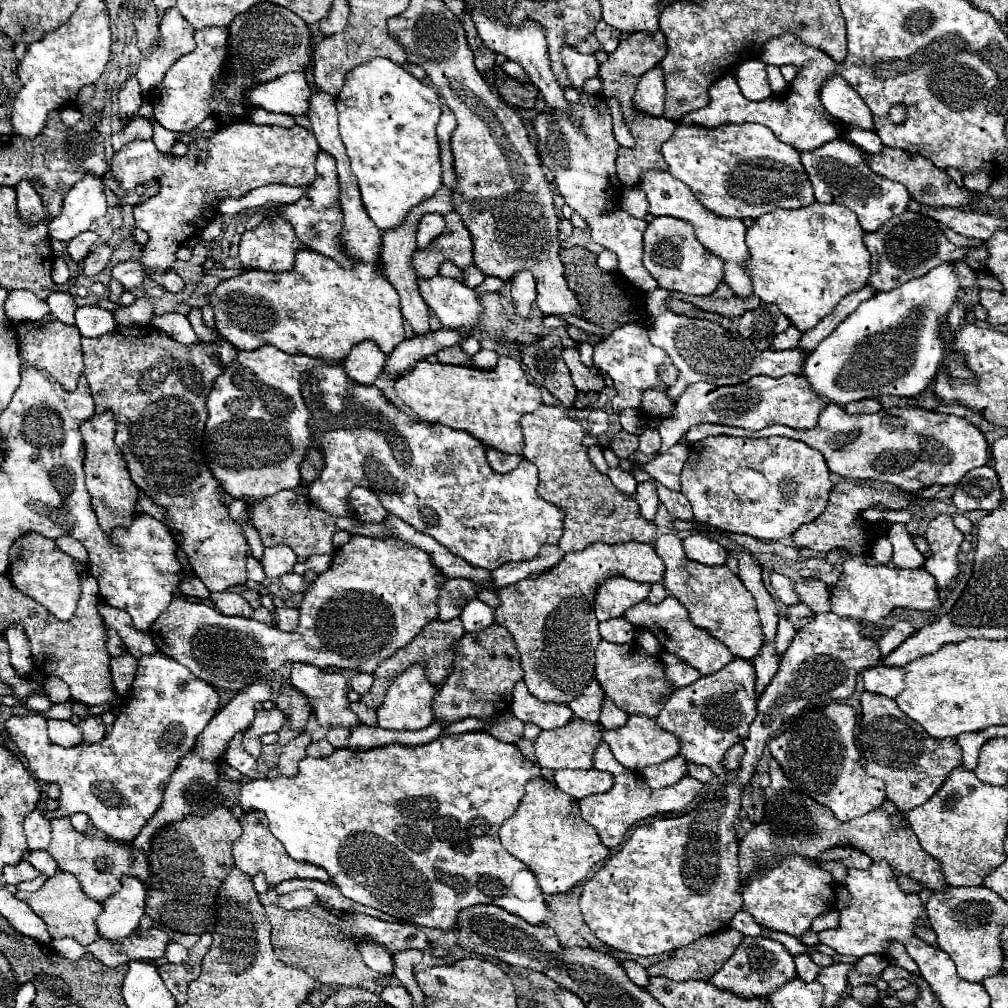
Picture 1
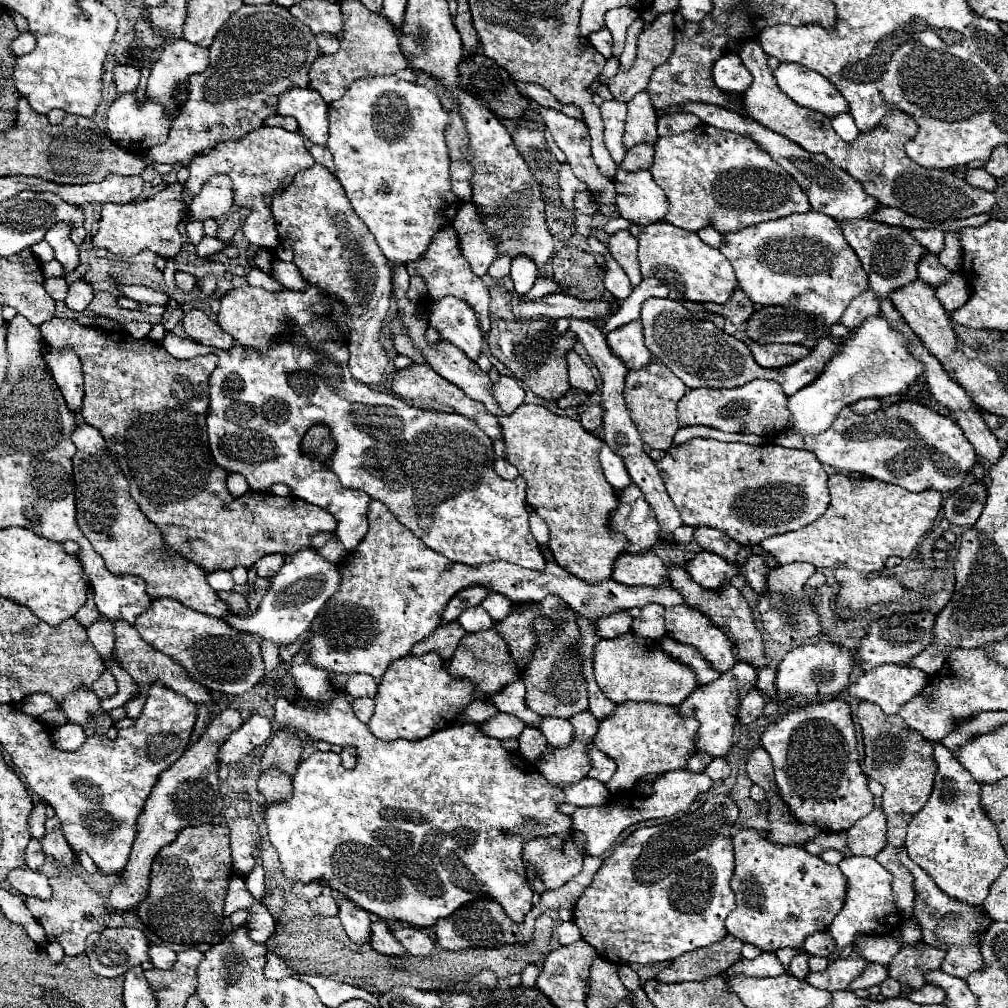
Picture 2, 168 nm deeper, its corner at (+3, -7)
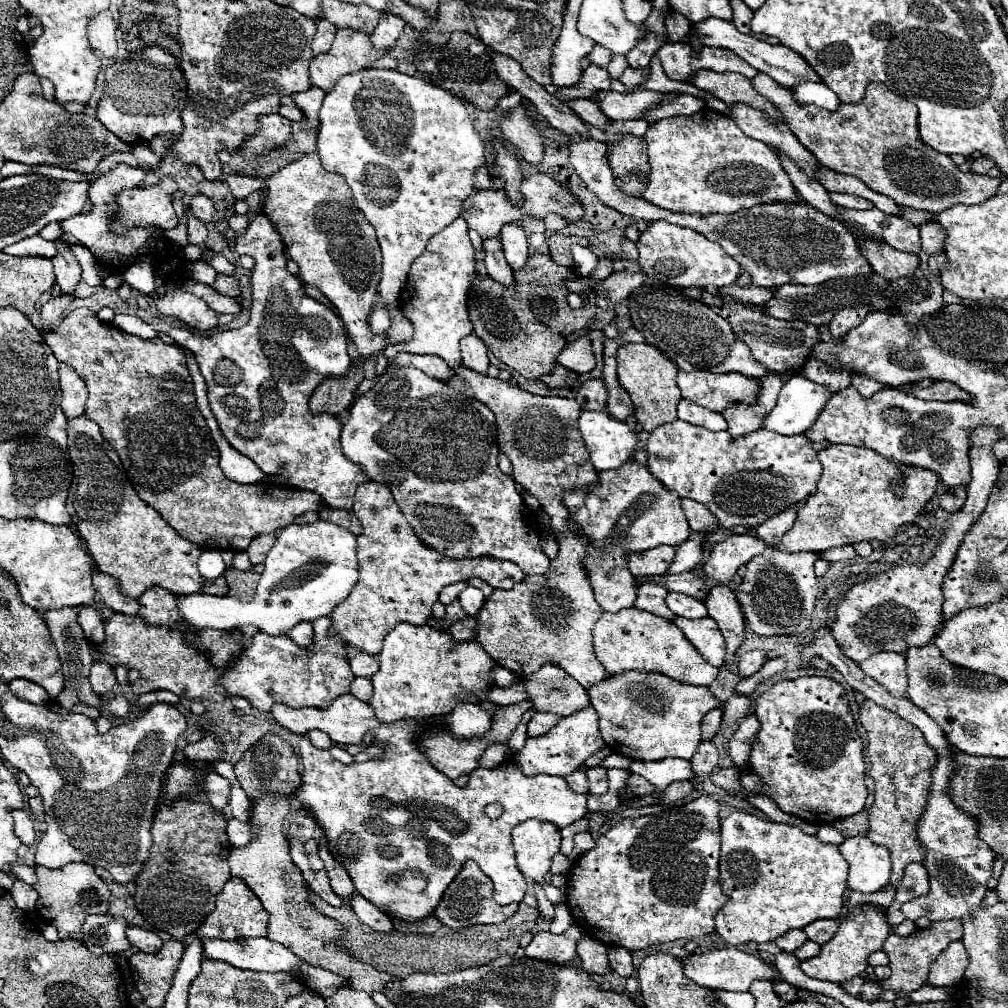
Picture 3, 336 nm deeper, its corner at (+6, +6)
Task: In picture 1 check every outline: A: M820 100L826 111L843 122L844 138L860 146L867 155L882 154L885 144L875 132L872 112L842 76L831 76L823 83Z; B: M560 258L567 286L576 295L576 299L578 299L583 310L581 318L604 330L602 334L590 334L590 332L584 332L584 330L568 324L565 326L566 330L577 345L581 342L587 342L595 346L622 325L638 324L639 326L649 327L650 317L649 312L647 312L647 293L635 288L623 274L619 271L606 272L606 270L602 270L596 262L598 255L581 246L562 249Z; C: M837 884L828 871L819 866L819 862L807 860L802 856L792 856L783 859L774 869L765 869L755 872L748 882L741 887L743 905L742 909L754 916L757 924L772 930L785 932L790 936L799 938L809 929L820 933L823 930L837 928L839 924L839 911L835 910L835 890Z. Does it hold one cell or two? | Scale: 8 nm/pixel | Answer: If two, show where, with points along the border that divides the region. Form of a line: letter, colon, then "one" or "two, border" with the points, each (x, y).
A: two, border (845, 128), (852, 126), (874, 131)
B: one
C: two, border (834, 909), (822, 911), (811, 922), (811, 928)

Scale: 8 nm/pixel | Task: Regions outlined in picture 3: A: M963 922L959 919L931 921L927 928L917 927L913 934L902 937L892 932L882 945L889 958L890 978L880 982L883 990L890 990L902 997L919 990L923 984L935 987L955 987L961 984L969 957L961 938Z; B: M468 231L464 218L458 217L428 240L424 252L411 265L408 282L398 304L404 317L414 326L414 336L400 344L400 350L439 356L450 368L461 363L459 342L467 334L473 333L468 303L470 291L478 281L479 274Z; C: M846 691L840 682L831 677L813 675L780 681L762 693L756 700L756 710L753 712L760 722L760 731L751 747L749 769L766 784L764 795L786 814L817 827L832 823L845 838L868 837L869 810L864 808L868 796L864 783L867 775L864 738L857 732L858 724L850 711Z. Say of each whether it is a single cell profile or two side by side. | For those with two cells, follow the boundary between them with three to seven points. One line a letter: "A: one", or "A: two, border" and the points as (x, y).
A: two, border (960, 941), (952, 941), (929, 966), (927, 983)
B: one
C: two, border (864, 808), (838, 818), (833, 823)

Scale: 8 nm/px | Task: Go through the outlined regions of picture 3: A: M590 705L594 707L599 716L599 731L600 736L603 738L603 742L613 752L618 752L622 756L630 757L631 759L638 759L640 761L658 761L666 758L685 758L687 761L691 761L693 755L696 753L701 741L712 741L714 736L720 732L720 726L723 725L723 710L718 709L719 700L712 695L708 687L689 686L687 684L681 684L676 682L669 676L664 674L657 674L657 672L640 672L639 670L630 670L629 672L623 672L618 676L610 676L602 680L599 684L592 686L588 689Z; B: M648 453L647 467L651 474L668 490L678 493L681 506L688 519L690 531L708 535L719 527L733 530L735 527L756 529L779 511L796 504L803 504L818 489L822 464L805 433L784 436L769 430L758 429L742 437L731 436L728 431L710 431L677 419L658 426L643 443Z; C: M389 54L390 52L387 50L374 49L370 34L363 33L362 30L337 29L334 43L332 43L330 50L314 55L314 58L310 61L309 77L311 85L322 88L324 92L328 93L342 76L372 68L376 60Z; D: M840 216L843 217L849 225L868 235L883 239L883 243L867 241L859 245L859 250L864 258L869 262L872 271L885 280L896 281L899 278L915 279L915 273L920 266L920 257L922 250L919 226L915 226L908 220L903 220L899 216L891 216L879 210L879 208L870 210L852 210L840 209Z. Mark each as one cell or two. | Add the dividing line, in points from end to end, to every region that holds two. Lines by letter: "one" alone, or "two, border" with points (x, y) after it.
A: two, border (717, 707), (713, 707), (700, 721), (700, 736), (702, 740)
B: two, border (681, 499), (687, 497), (701, 503), (717, 519), (719, 526)
C: one
D: two, border (883, 243), (887, 242), (898, 250), (918, 255)

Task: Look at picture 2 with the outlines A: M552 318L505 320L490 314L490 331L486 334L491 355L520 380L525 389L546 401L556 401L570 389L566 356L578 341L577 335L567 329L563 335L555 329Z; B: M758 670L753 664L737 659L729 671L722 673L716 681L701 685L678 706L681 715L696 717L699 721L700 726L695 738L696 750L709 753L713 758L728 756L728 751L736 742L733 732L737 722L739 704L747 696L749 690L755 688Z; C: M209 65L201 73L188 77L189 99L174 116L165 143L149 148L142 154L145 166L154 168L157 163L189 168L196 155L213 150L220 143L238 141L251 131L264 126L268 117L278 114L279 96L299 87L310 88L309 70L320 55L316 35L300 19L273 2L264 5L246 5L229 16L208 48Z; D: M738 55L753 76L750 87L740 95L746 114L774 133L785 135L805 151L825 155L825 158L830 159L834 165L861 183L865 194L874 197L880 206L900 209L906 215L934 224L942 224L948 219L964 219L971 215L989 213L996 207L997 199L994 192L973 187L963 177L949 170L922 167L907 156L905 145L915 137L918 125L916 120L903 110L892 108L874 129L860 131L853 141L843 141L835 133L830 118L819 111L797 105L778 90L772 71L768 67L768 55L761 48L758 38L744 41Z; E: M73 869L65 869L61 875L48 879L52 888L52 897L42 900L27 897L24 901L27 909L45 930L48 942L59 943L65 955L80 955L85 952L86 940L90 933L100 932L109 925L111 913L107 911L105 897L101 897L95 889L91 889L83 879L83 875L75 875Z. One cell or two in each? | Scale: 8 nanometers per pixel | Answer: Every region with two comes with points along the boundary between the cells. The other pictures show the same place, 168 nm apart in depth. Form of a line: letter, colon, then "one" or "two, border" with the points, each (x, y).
A: one
B: one
C: one
D: one
E: one

